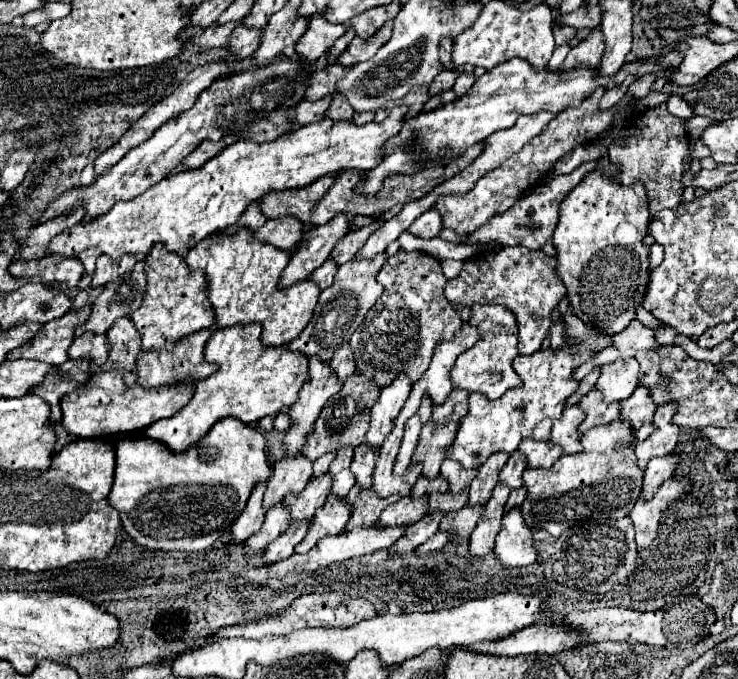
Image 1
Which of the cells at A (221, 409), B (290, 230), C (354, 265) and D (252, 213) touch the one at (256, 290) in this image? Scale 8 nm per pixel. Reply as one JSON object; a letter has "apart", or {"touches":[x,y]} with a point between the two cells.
{"A":{"touches":[260,334]},"B":{"touches":[270,243]},"C":{"touches":[310,319]},"D":{"touches":[247,227]}}

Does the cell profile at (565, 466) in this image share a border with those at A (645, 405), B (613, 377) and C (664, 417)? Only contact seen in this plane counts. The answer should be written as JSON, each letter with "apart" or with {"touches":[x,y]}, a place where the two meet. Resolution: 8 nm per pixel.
{"A":{"touches":[632,427]},"B":"apart","C":{"touches":[637,457]}}

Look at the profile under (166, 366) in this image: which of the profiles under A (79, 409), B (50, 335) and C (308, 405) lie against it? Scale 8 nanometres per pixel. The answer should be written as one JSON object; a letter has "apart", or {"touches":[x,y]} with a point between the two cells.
{"A":{"touches":[164,385]},"B":"apart","C":"apart"}

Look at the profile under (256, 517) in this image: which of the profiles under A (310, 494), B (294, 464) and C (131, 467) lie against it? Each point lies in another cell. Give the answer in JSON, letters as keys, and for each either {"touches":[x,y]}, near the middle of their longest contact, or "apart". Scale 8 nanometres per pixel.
{"A":"apart","B":{"touches":[263,497]},"C":{"touches":[248,500]}}

